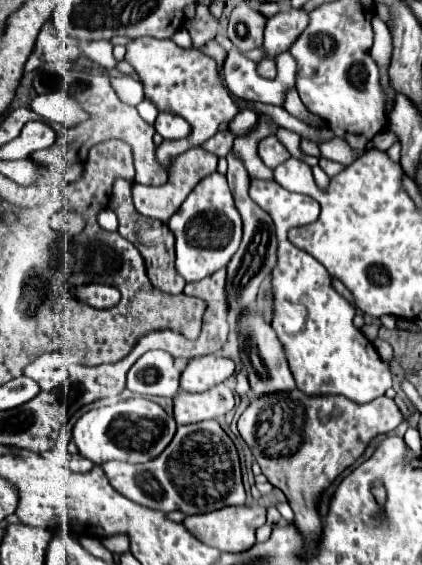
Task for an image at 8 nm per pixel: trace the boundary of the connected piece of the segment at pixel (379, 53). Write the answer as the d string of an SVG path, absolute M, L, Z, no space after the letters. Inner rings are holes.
M379 16L373 18L373 30L375 30L375 44L373 44L373 48L371 48L369 54L375 60L375 64L379 66L379 70L383 70L391 62L391 52L393 52L391 34L389 34L387 26L379 20Z

